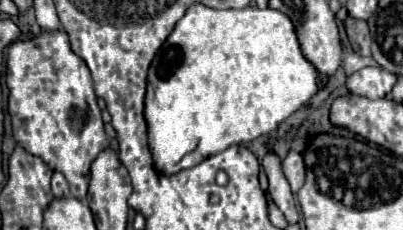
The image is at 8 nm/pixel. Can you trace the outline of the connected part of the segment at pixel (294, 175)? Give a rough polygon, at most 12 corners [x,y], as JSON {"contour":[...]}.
{"contour":[[289,151],[283,173],[297,193],[305,181],[303,157]]}

